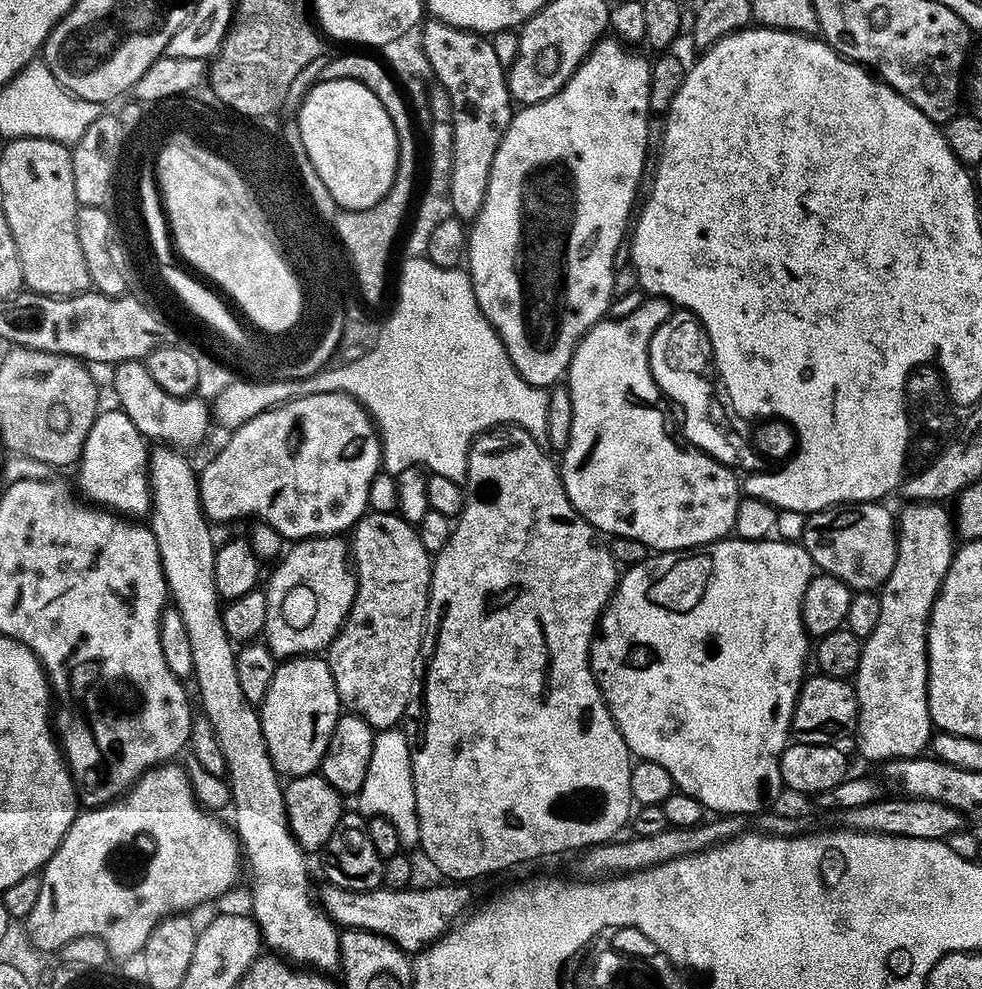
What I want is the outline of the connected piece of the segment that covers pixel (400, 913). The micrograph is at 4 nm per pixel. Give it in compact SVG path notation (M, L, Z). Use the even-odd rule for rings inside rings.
M325 883L323 887L324 900L322 896L322 907L324 913L337 926L344 930L369 932L375 936L386 938L391 944L396 945L396 947L402 949L406 954L419 954L424 949L431 948L433 944L443 941L444 937L452 931L457 921L469 911L467 908L472 904L472 892L468 889L471 887L468 886L424 888L421 892L412 892L413 890L392 891L385 886L376 888L372 892L351 892L350 890L339 889L338 886L330 883Z

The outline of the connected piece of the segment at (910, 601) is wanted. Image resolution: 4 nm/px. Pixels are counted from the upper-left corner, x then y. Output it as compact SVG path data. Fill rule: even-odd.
M909 503L907 507L908 509L898 516L896 565L879 593L882 614L878 618L878 630L874 630L869 640L863 641L860 664L854 675L856 702L860 707L854 741L856 740L860 747L861 754L866 759L873 760L877 766L885 765L889 760L914 760L929 751L934 725L928 705L928 623L932 617L932 608L940 596L940 587L944 585L944 579L952 565L952 558L958 551L954 526L947 507L914 503Z

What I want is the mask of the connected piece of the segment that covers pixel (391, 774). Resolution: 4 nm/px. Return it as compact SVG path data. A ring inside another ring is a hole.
M384 730L374 742L374 758L370 758L370 774L366 774L366 786L358 797L359 811L368 818L389 820L401 845L413 846L420 842L420 819L416 817L416 791L412 781L413 745L408 745L400 730Z

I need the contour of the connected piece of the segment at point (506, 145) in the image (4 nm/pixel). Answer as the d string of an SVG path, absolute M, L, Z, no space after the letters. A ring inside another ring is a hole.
M604 38L597 44L584 64L570 78L568 85L554 98L541 104L529 104L515 113L498 146L490 182L486 190L486 200L480 211L480 217L471 225L466 249L466 271L472 277L474 294L482 314L492 323L492 328L500 335L504 349L508 351L513 366L518 374L535 388L551 390L567 377L568 367L572 364L572 355L581 340L597 324L609 315L609 308L614 301L614 278L618 261L616 255L620 247L625 247L626 233L633 219L632 207L636 204L636 191L640 188L640 179L644 176L644 159L648 156L648 116L653 115L650 102L652 89L653 65L647 64L636 50L629 50L619 39Z

